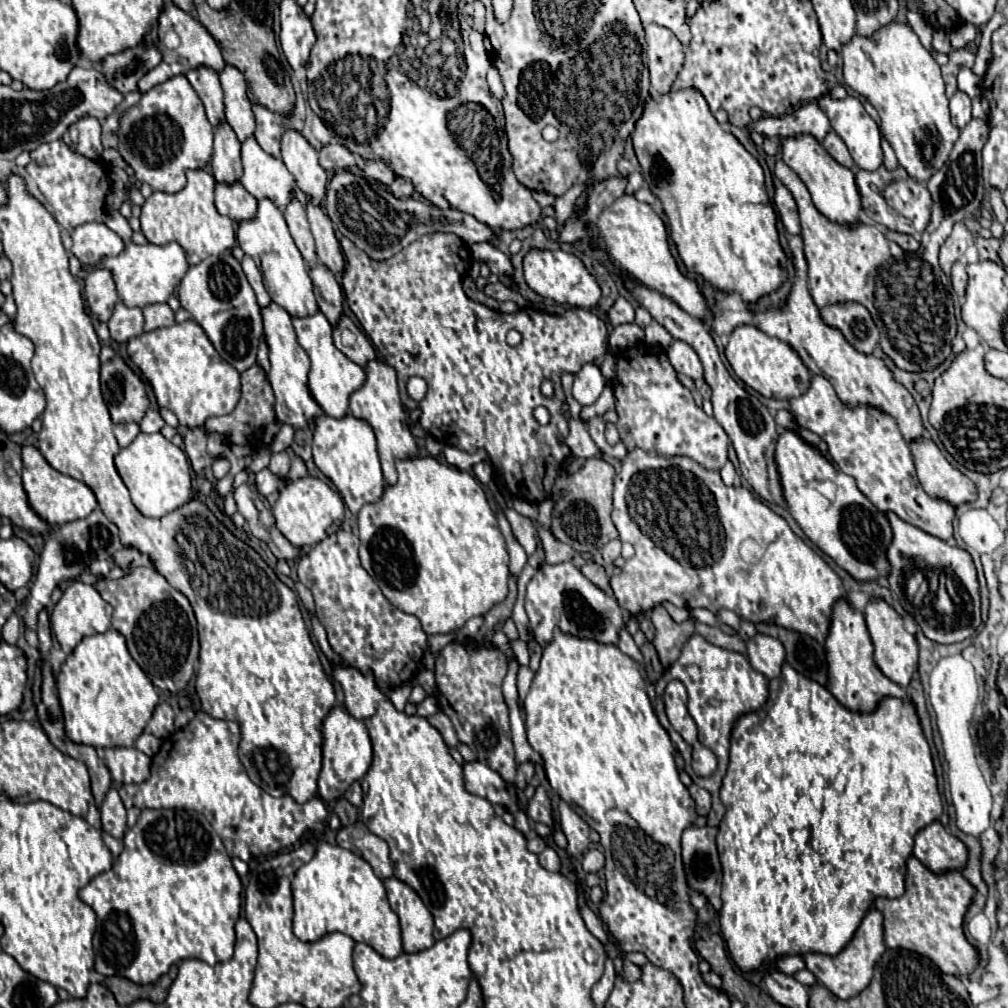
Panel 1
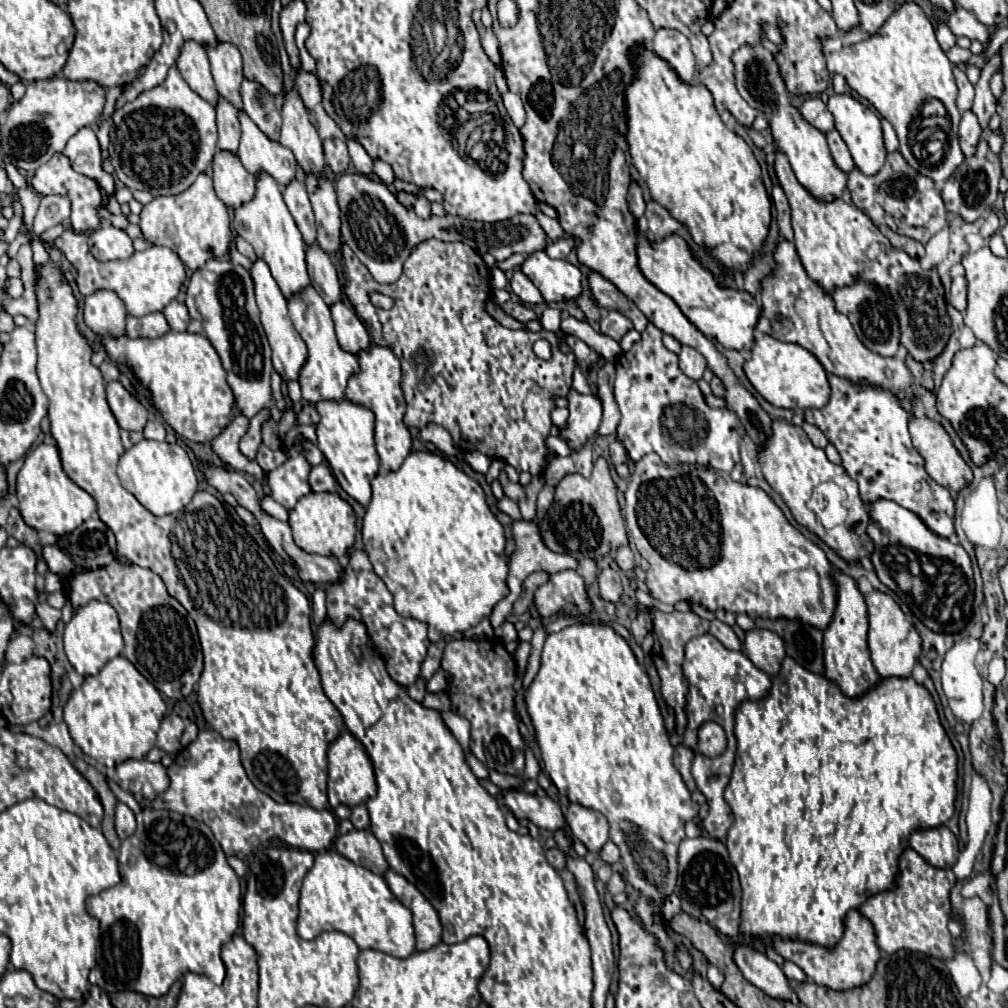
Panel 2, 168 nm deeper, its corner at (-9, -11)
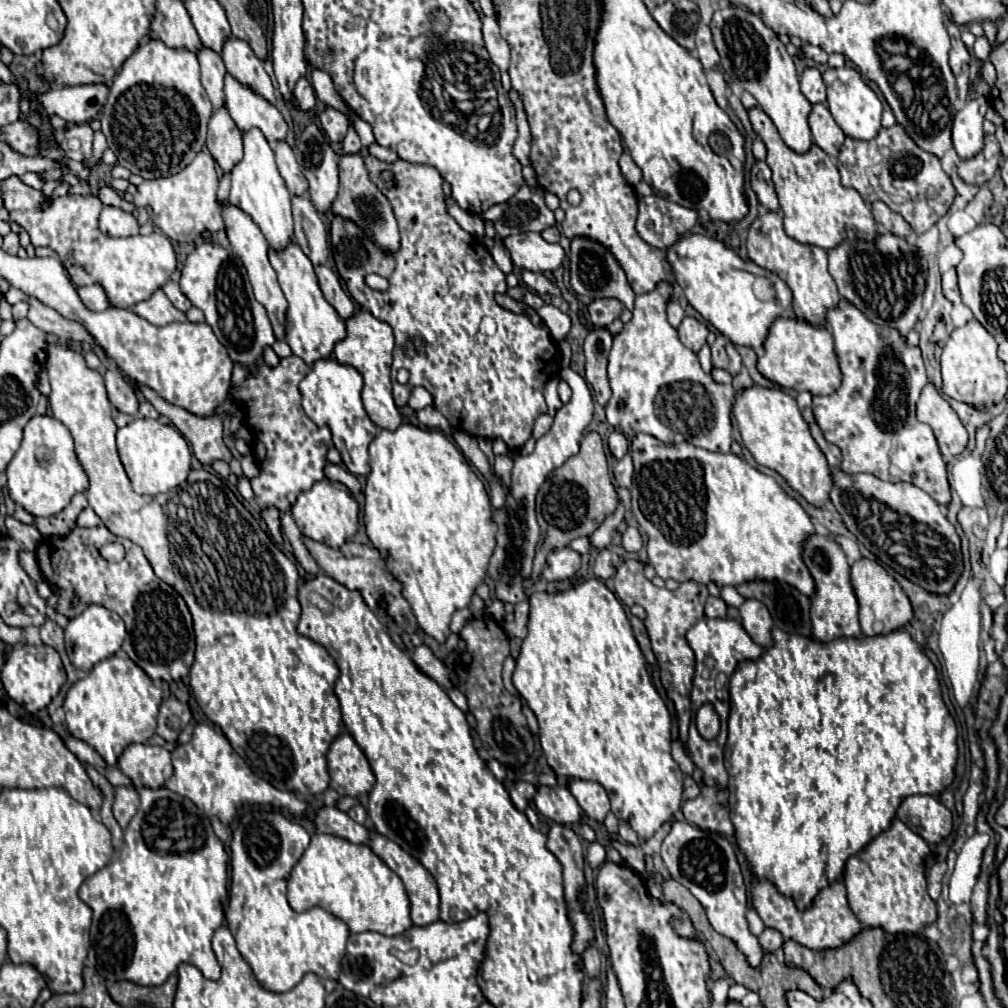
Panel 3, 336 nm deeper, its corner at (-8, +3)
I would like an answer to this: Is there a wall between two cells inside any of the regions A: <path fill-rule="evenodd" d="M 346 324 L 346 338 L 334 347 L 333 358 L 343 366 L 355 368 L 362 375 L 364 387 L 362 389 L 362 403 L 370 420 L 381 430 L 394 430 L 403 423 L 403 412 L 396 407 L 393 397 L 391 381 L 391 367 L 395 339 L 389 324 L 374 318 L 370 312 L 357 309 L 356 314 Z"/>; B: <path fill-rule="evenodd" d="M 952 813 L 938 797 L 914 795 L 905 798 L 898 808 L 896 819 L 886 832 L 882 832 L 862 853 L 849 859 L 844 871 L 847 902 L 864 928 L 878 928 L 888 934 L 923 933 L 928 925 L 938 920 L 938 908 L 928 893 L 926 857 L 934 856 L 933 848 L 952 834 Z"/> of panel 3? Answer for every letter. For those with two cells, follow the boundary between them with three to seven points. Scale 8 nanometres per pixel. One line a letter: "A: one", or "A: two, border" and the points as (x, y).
A: one
B: two, border (897, 816), (914, 831), (931, 847)

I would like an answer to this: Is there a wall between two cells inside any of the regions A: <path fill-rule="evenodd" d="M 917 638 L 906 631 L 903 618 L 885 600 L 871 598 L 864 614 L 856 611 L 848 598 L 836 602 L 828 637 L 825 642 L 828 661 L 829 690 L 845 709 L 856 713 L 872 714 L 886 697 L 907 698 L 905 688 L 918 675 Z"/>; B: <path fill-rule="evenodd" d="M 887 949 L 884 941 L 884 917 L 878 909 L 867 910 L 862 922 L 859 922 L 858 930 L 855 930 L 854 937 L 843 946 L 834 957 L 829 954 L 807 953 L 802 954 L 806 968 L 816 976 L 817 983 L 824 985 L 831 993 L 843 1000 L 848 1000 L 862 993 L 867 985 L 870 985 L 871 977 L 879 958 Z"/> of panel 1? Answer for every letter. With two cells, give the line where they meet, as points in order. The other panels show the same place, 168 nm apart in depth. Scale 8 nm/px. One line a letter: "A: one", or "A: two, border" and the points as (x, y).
A: two, border (863, 614), (872, 643), (874, 663), (891, 680), (904, 688)
B: one

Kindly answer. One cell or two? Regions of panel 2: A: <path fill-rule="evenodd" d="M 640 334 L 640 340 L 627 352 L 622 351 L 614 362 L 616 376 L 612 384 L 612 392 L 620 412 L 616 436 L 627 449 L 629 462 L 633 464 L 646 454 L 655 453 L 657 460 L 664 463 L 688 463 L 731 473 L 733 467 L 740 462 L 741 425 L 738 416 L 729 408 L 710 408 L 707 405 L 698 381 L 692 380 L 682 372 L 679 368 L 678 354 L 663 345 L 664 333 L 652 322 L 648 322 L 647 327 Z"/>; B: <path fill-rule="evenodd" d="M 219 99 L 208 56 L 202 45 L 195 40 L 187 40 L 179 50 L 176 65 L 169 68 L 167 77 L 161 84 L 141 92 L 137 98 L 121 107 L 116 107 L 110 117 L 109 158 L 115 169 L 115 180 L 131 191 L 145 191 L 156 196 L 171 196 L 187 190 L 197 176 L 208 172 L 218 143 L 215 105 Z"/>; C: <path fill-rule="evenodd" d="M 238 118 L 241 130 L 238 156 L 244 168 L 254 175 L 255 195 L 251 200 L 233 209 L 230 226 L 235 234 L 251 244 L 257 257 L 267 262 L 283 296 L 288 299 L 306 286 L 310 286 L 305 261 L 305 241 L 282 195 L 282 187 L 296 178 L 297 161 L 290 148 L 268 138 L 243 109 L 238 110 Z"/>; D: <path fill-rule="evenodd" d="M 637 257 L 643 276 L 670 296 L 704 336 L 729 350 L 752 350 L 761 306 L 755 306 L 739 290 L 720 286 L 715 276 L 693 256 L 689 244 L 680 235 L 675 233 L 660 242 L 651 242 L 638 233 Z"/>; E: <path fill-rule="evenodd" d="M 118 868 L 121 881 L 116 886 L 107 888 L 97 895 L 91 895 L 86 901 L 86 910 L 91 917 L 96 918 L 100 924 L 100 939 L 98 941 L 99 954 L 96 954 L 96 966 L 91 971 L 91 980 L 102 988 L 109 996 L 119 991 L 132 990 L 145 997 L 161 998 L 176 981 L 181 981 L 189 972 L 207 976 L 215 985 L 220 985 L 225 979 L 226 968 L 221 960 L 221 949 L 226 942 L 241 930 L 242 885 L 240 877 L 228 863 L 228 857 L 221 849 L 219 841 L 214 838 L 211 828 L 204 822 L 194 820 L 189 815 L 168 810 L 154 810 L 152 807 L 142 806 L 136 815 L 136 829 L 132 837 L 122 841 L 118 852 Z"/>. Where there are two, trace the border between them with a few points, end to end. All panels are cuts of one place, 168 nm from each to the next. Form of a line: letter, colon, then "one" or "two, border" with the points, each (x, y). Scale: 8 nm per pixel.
A: one
B: two, border (176, 65), (175, 67), (184, 81), (213, 106)
C: two, border (254, 175), (260, 170), (266, 171), (281, 187)
D: one
E: one

